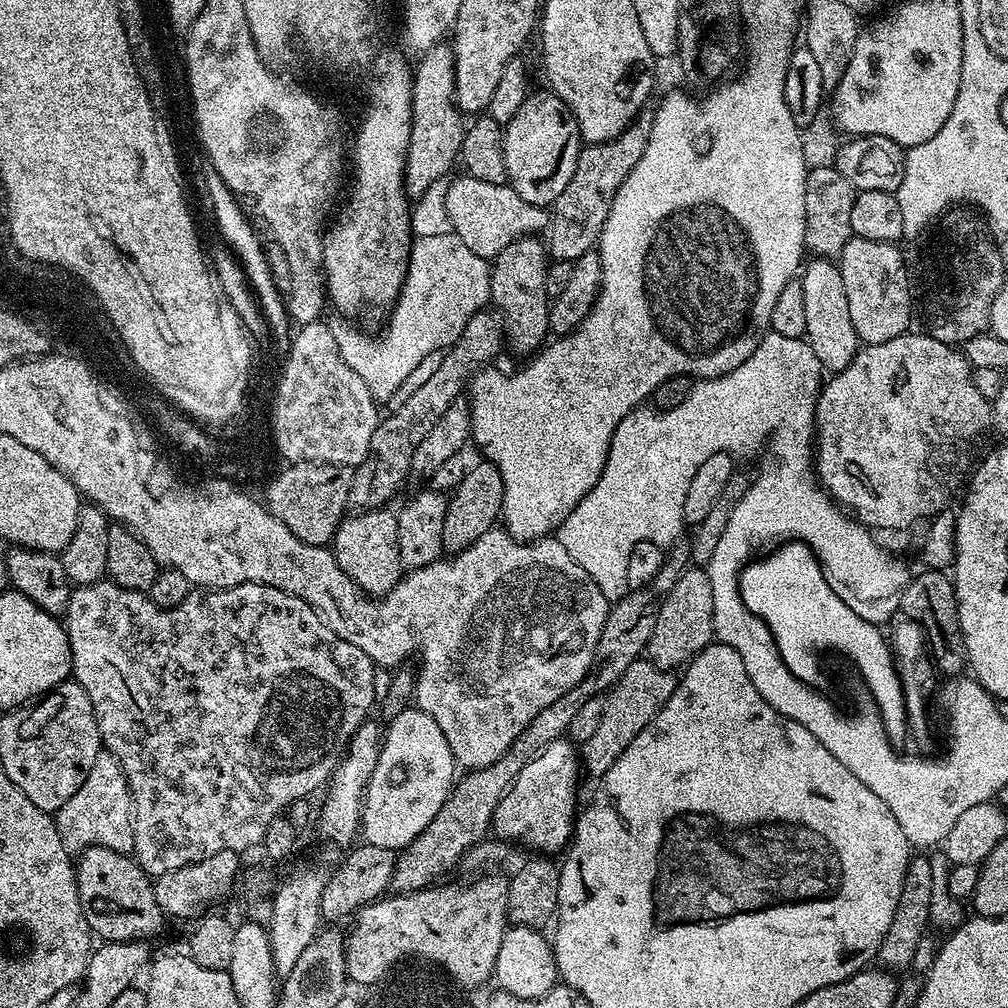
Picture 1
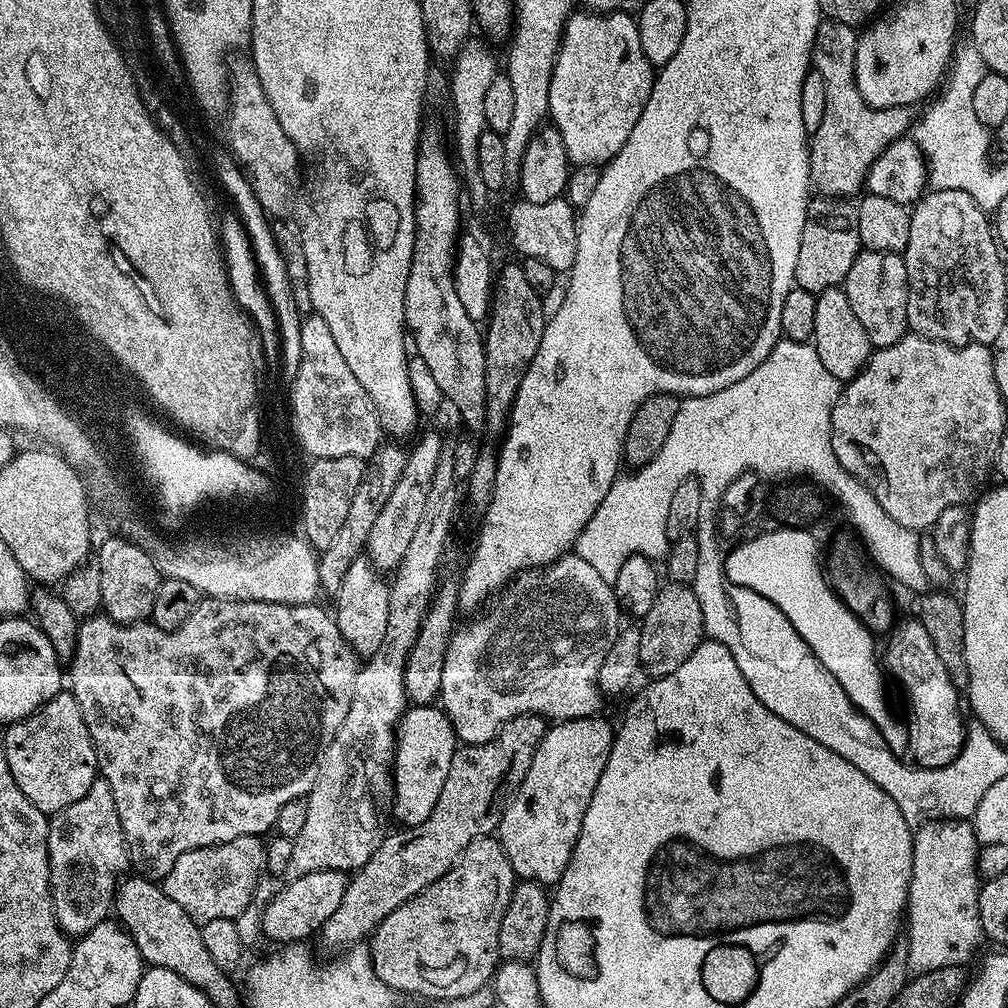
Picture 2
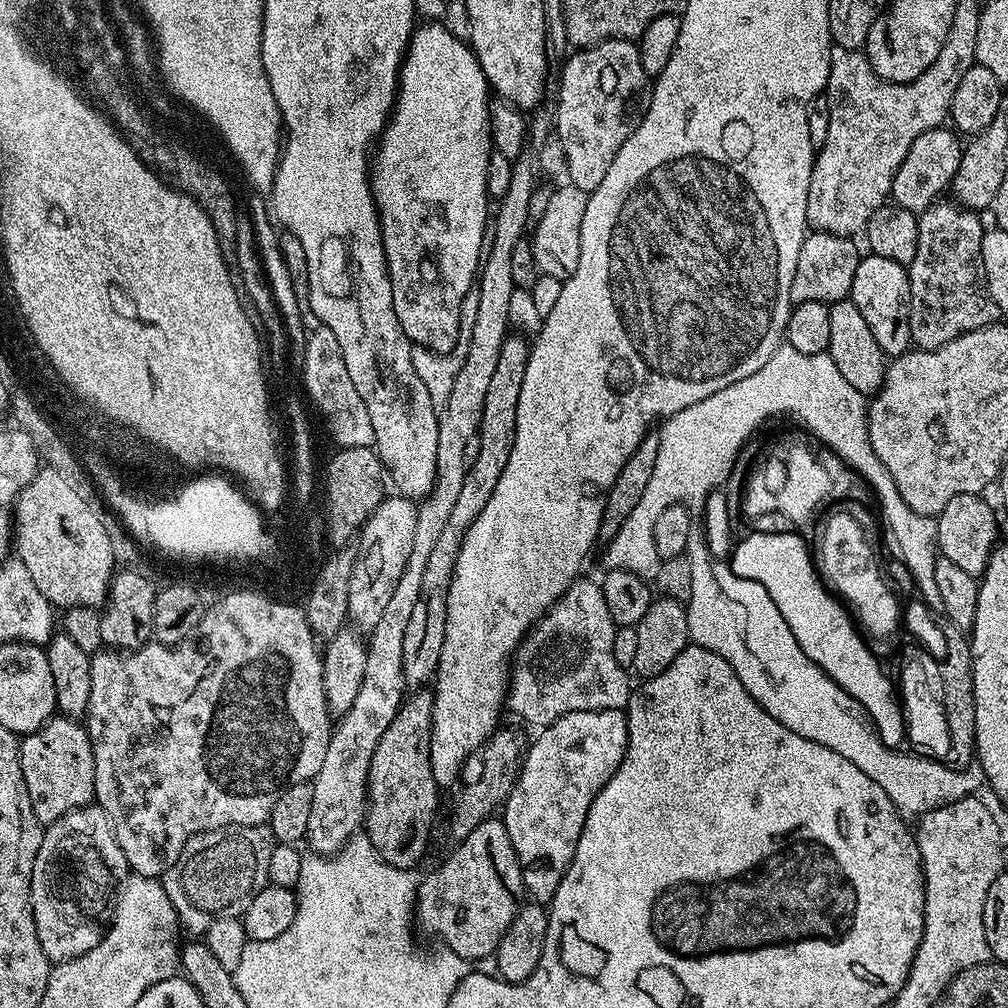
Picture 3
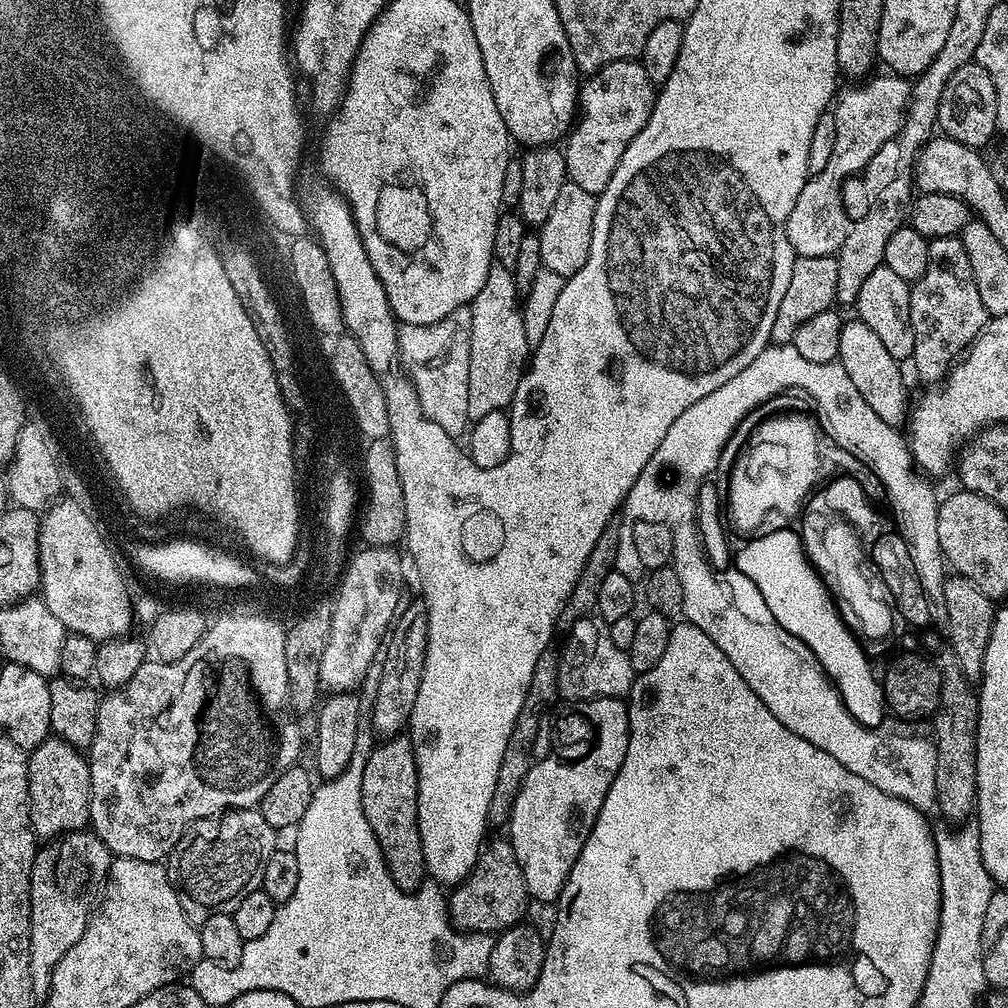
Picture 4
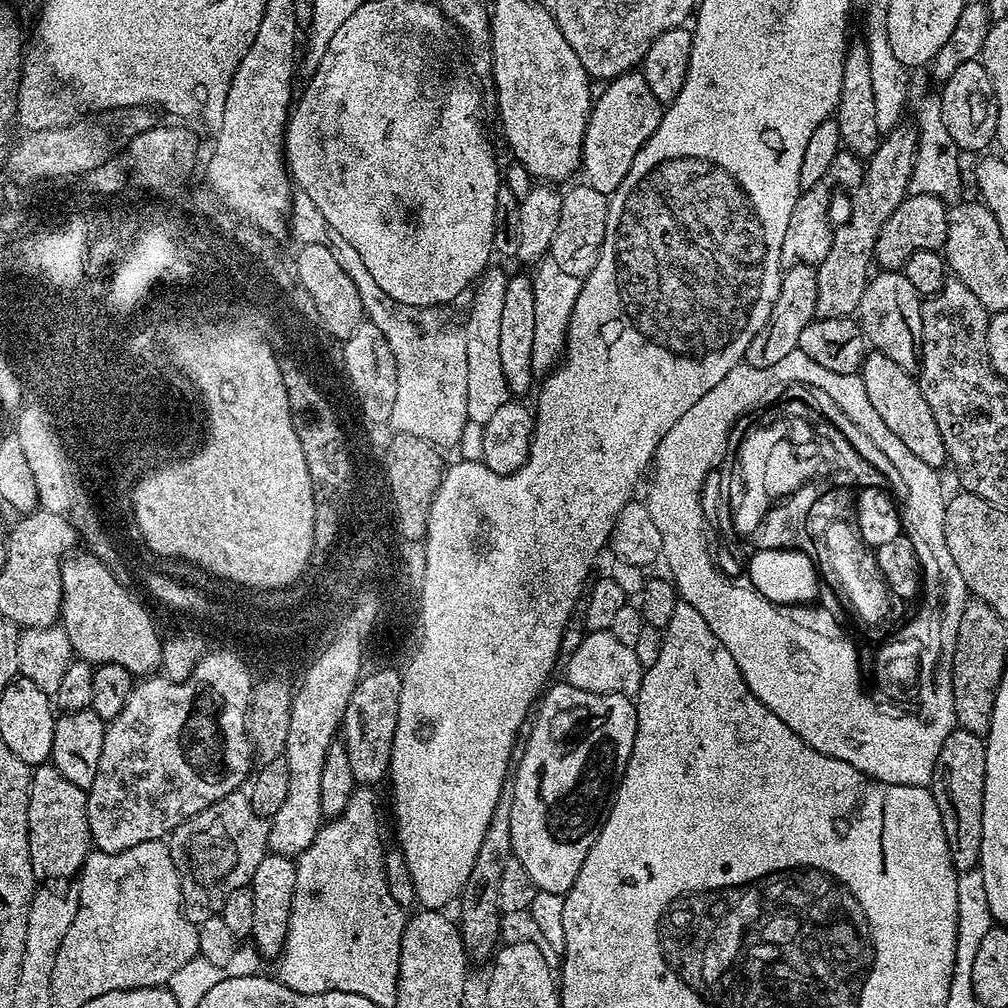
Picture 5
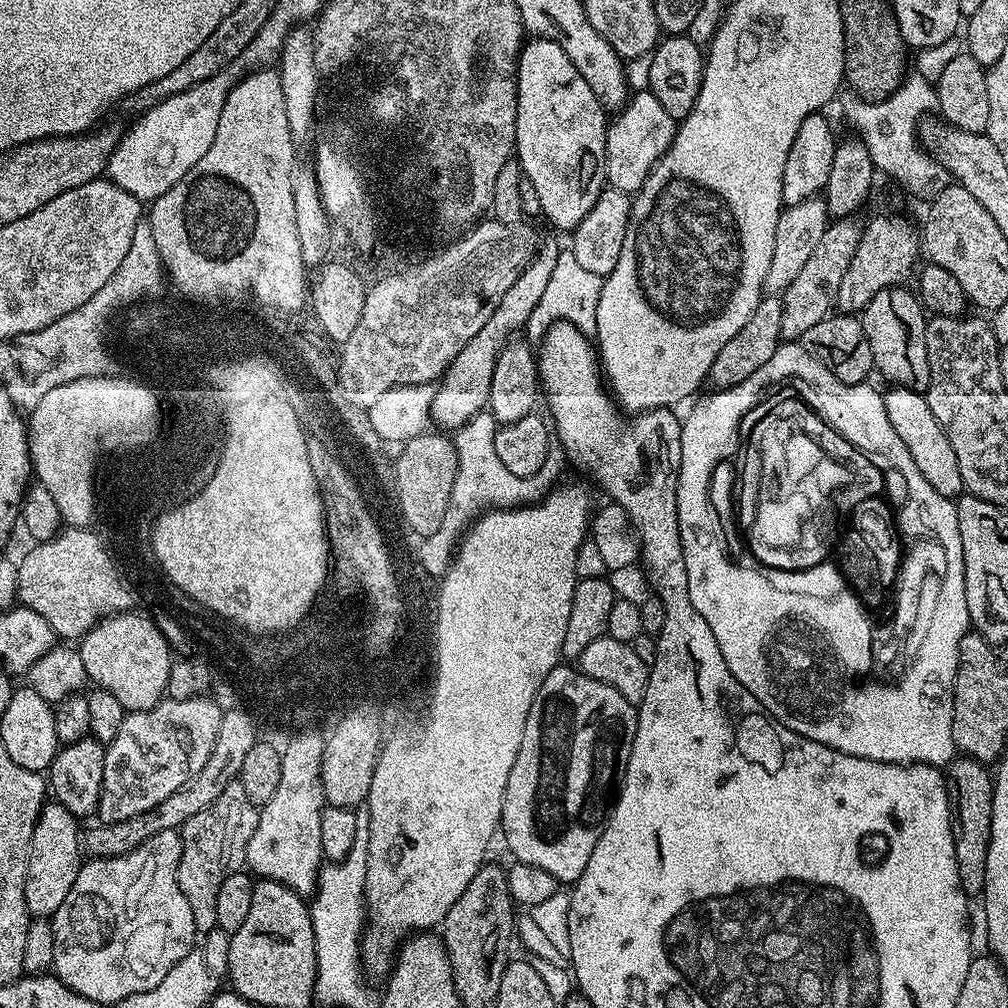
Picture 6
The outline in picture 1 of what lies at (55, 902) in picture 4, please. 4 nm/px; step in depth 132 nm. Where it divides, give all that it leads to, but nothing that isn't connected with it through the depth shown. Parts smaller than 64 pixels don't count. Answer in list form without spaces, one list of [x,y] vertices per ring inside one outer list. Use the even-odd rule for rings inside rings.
[[[101,750],[86,774],[86,782],[78,786],[74,798],[55,814],[56,829],[69,853],[79,854],[86,848],[102,846],[115,852],[131,853],[136,847],[132,825],[132,795],[122,766],[106,750]]]

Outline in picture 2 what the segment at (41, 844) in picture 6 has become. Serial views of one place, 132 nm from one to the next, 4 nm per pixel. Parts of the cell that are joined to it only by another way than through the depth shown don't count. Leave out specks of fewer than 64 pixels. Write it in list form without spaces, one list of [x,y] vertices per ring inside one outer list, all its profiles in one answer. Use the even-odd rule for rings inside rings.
[[[62,690],[33,716],[15,720],[3,731],[2,746],[6,750],[6,762],[10,762],[10,774],[14,774],[18,790],[22,790],[38,810],[46,814],[61,812],[70,802],[78,802],[98,779],[94,742],[71,691]]]

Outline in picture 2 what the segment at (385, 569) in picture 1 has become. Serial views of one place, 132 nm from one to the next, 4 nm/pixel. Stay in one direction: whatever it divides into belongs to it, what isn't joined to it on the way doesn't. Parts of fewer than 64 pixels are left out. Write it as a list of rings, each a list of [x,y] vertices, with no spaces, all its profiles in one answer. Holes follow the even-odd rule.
[[[359,558],[350,562],[346,576],[342,578],[341,588],[334,594],[336,625],[344,643],[350,645],[357,657],[372,656],[374,650],[382,646],[382,638],[386,638],[386,621],[390,618],[389,587],[389,581],[385,579],[379,568],[373,566],[371,560]]]

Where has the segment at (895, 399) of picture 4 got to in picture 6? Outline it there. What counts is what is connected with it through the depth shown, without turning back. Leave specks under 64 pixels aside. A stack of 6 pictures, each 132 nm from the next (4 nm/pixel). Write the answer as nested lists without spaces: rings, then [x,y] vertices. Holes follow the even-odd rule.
[[[889,387],[883,393],[886,406],[886,418],[890,418],[890,426],[902,442],[906,442],[906,450],[910,450],[910,458],[914,458],[914,466],[918,466],[918,474],[938,490],[940,496],[956,498],[965,491],[962,482],[962,470],[958,470],[958,458],[954,454],[954,446],[950,446],[950,438],[946,438],[946,430],[934,418],[934,410],[930,410],[928,397],[923,392],[915,392],[909,388]]]

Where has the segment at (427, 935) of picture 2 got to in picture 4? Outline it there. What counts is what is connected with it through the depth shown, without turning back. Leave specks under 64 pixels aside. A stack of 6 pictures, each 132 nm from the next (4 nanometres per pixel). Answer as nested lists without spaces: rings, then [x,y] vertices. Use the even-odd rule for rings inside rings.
[[[489,839],[480,850],[480,857],[472,867],[472,873],[451,889],[446,907],[451,923],[461,933],[491,932],[499,934],[505,928],[512,928],[525,919],[524,911],[530,905],[526,882],[522,878],[522,866],[514,854],[512,841]],[[452,892],[452,896],[451,896]],[[460,927],[460,928],[459,928]]]

